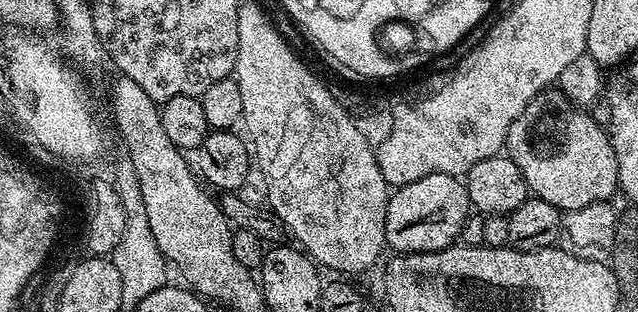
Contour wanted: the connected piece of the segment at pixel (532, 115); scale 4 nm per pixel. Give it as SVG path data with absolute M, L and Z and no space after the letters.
M547 87L542 92L537 93L533 99L524 107L524 111L520 111L520 115L512 123L512 127L506 136L505 152L516 163L516 167L520 167L520 171L526 180L526 188L533 196L544 199L544 203L552 203L552 207L563 211L579 209L580 207L588 207L588 203L596 203L597 201L610 201L613 193L619 192L618 171L616 153L613 151L610 142L610 134L601 125L594 122L593 116L585 108L579 107L557 87Z

